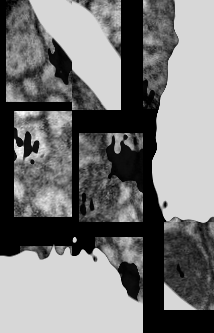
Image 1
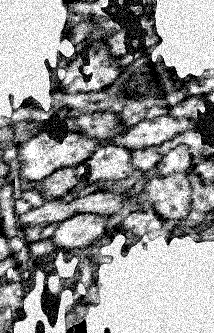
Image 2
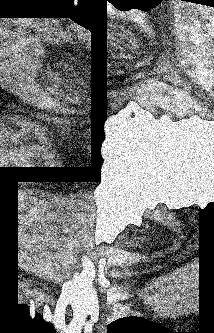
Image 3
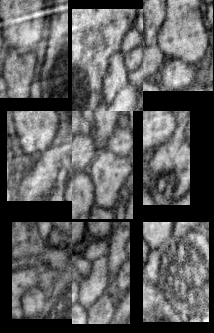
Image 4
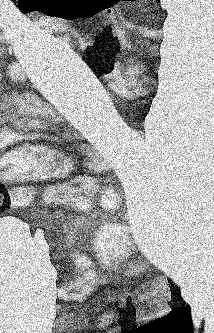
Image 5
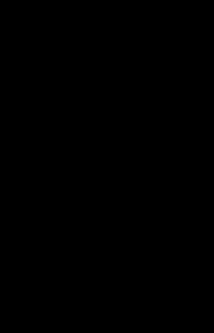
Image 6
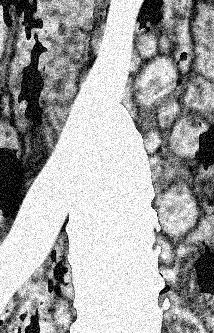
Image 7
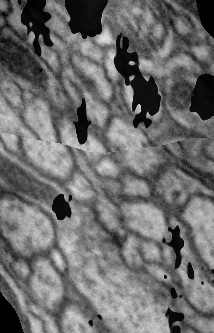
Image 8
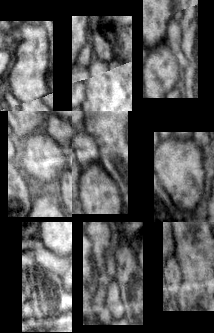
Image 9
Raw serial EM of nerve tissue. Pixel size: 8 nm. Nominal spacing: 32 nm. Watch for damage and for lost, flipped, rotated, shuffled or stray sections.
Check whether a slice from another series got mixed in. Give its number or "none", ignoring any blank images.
3

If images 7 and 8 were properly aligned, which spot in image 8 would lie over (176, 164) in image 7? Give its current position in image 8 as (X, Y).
(162, 138)

